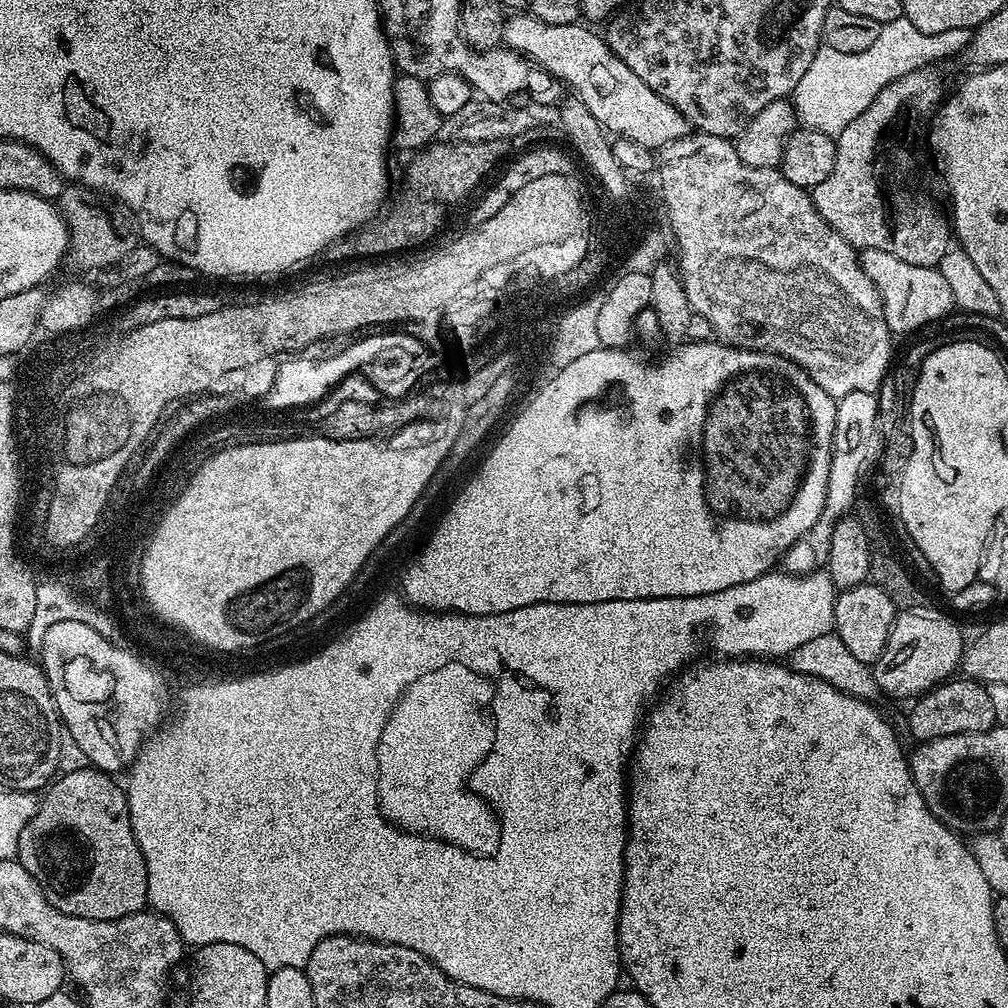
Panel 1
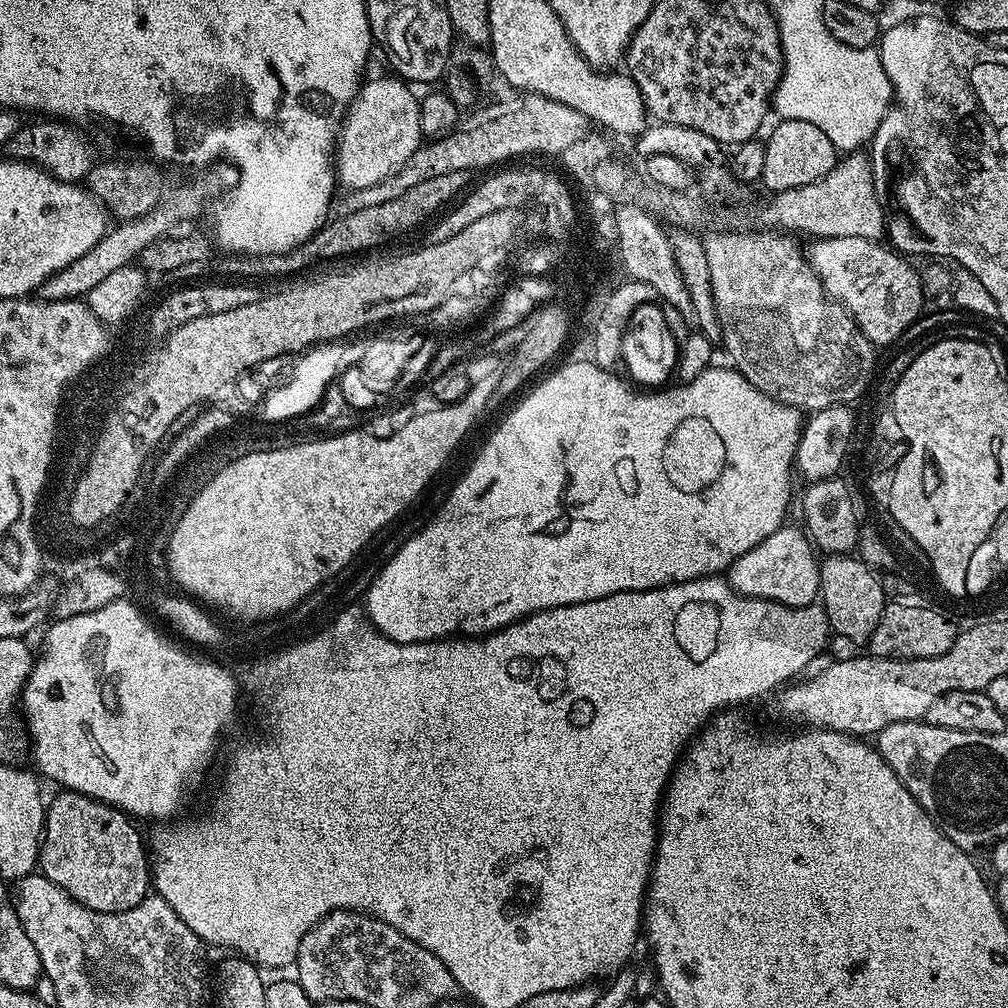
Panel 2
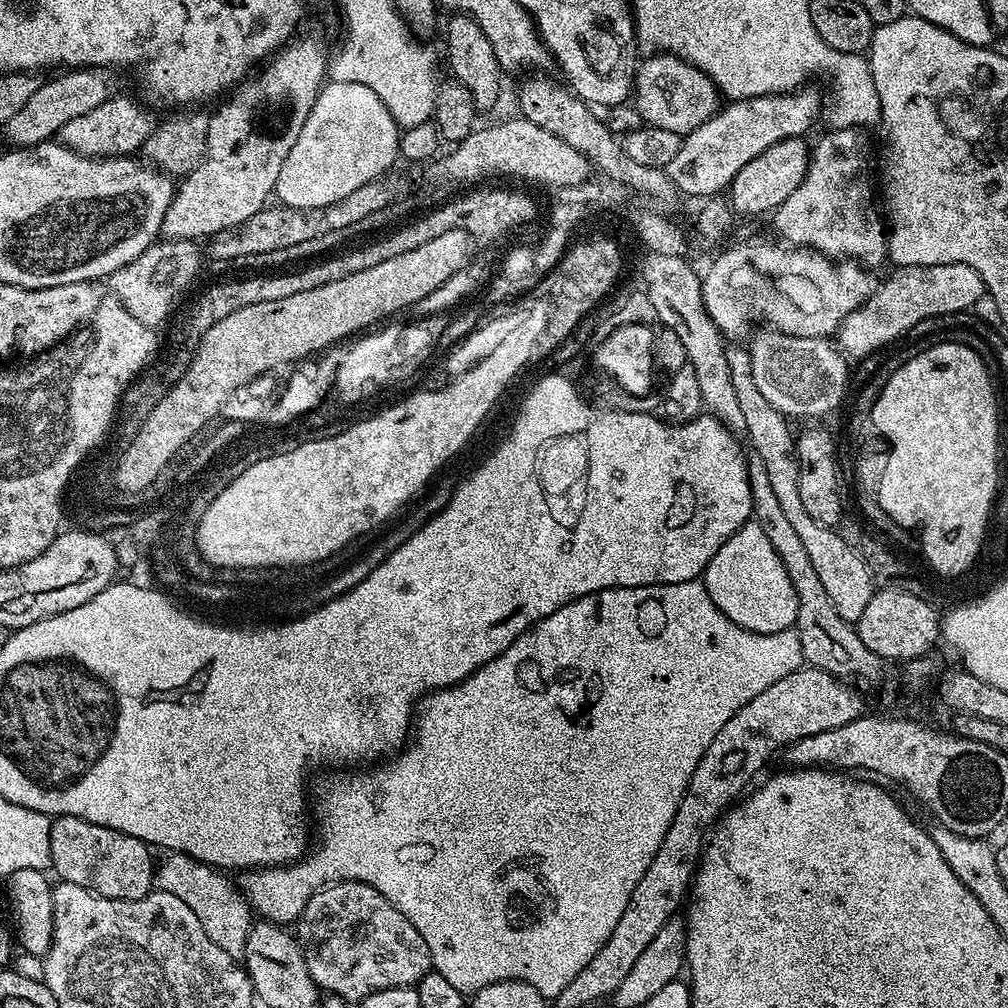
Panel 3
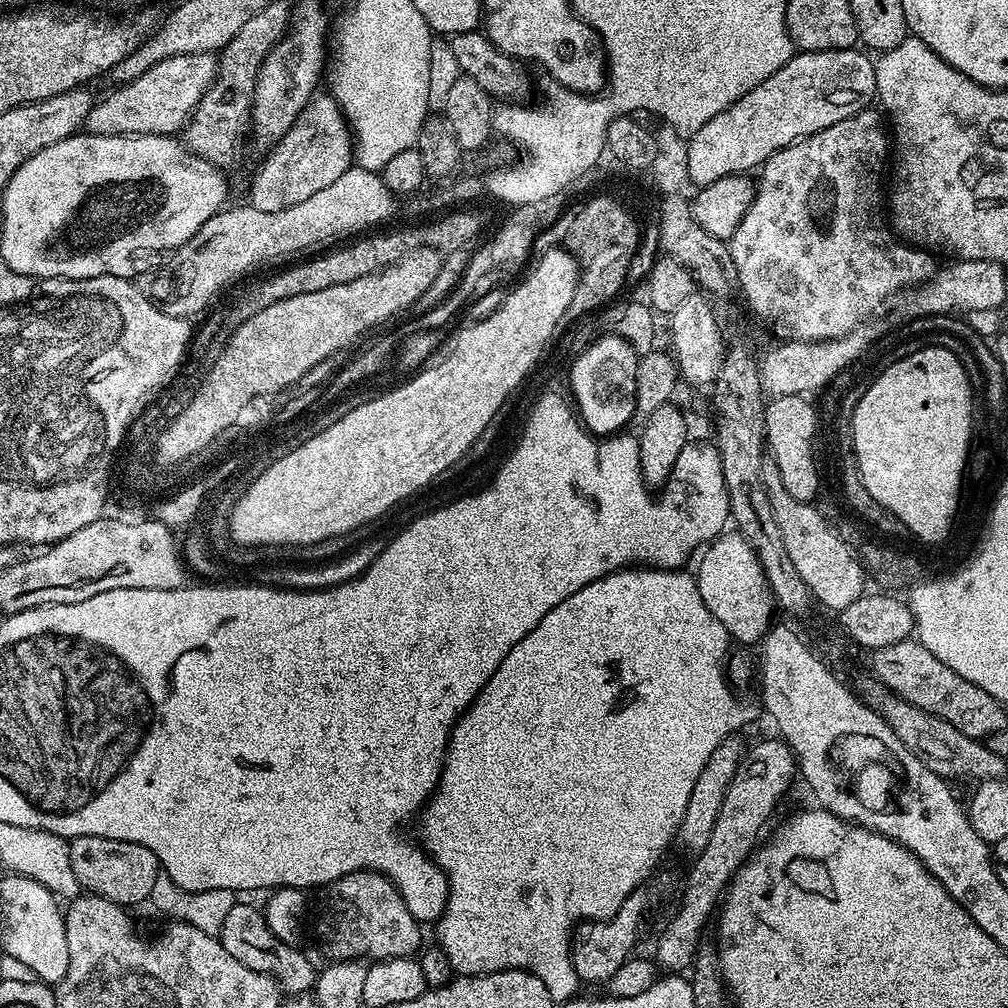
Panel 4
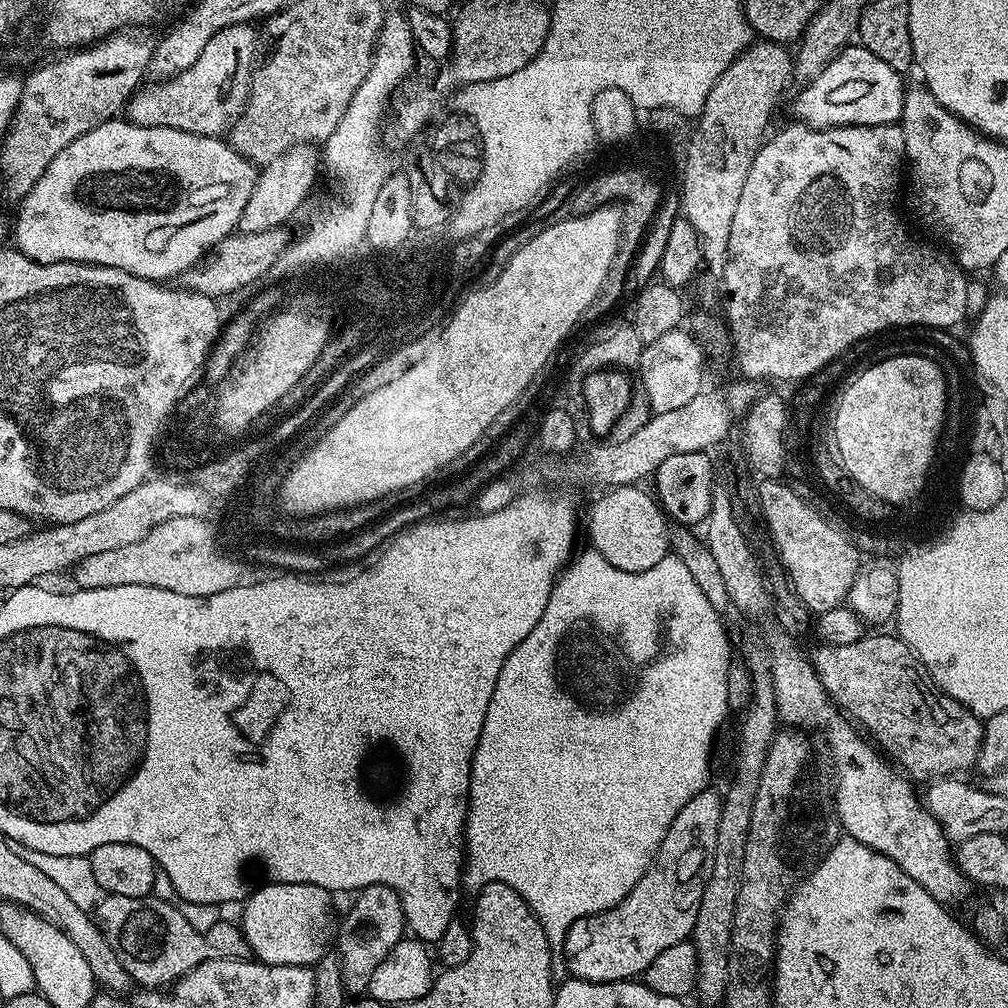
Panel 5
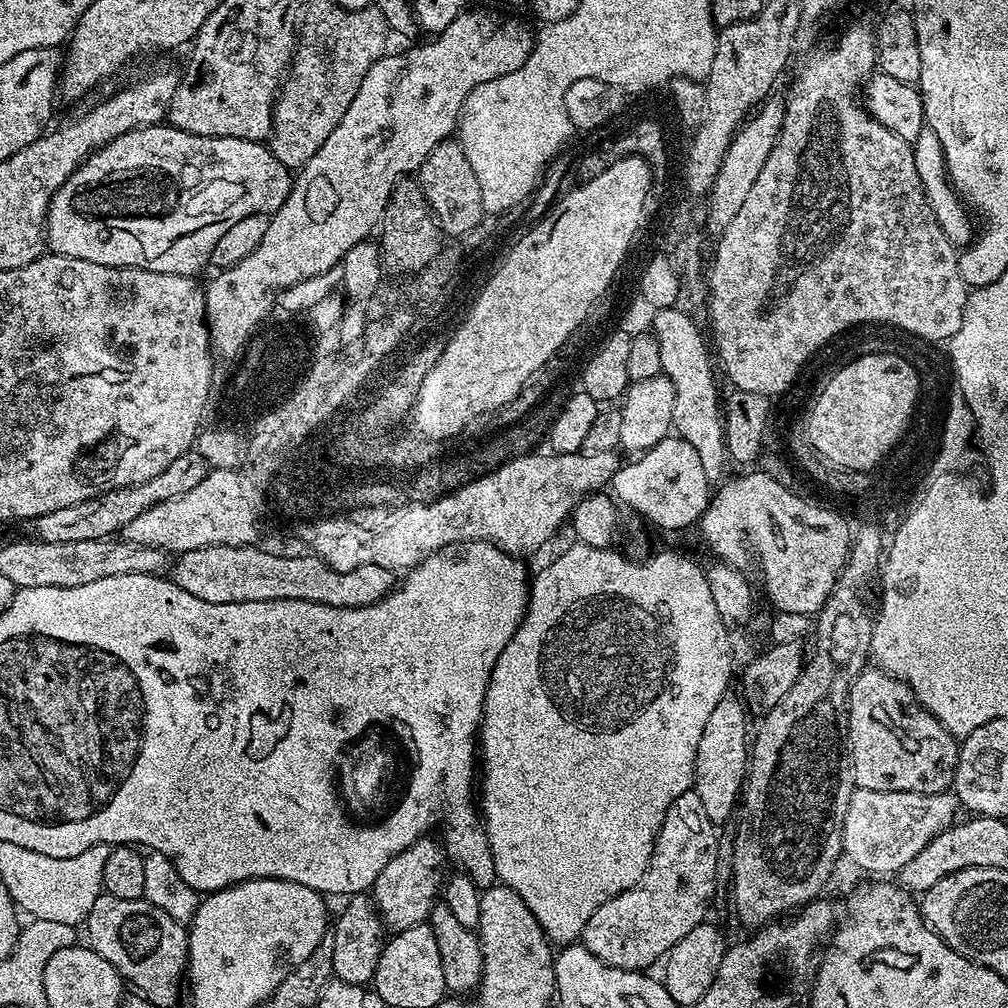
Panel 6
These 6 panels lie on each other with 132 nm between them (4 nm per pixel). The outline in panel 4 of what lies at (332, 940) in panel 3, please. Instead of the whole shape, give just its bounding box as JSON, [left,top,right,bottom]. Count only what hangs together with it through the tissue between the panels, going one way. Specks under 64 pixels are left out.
[316,872,421,962]

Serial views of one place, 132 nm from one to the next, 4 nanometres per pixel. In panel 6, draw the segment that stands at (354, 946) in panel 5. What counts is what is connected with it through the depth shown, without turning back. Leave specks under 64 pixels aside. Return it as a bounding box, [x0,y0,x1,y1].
[370,839,446,933]

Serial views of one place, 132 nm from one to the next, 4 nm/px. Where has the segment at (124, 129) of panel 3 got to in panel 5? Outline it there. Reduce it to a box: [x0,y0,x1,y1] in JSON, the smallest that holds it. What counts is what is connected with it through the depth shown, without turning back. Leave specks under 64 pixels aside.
[126,23,258,137]

